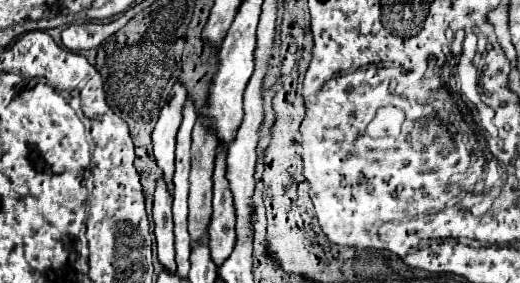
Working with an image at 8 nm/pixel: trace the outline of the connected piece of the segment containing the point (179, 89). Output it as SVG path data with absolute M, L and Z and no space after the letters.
M175 83L171 89L171 99L159 113L159 121L153 129L153 153L157 157L157 165L163 171L163 177L167 179L169 191L171 191L171 175L175 171L173 161L175 161L175 135L181 125L181 109L183 109L183 99L187 97L187 89L183 83Z

